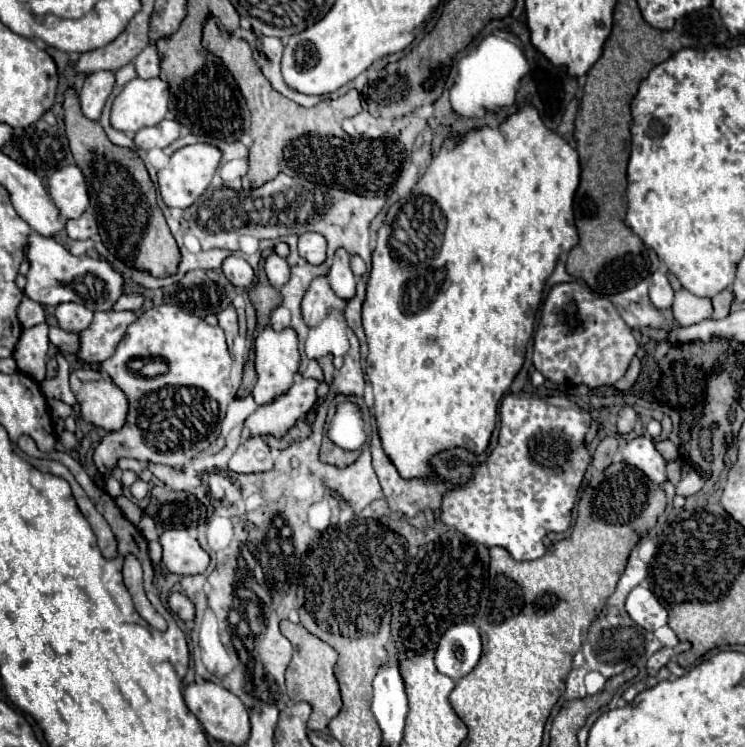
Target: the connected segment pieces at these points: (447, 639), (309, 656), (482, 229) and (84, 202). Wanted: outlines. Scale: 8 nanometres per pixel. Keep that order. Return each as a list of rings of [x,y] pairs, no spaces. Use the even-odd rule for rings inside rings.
[[[455,623],[439,639],[435,665],[439,673],[459,681],[477,665],[481,657],[481,637],[473,623]]]
[[[287,619],[279,623],[281,633],[291,641],[293,645],[293,659],[287,667],[287,695],[291,701],[307,701],[313,707],[313,713],[309,717],[309,729],[313,731],[323,731],[327,729],[327,723],[339,713],[341,709],[341,695],[339,695],[339,685],[333,675],[333,667],[337,661],[337,651],[321,641],[319,637],[311,635],[303,625],[295,625]]]
[[[525,105],[517,113],[507,117],[497,129],[491,129],[487,125],[481,129],[471,129],[455,145],[451,145],[451,139],[445,139],[439,155],[433,157],[423,177],[411,189],[411,197],[407,195],[389,207],[385,223],[379,229],[379,235],[375,241],[373,267],[369,273],[367,293],[363,301],[363,327],[365,327],[365,335],[369,343],[367,377],[373,385],[373,395],[375,395],[373,413],[377,419],[381,443],[385,447],[385,453],[389,455],[389,459],[393,459],[397,471],[401,471],[405,479],[431,473],[429,459],[439,451],[465,447],[471,453],[481,455],[487,449],[491,431],[497,421],[497,405],[523,365],[527,341],[533,331],[535,311],[541,303],[543,285],[547,277],[553,273],[559,255],[563,251],[571,251],[579,241],[575,221],[573,221],[573,195],[577,191],[577,185],[579,185],[577,151],[559,133],[545,127],[545,123],[541,121],[533,105]],[[427,337],[435,337],[435,343],[429,343]]]
[[[67,165],[49,177],[49,193],[57,209],[67,219],[77,219],[89,207],[89,193],[77,165]]]

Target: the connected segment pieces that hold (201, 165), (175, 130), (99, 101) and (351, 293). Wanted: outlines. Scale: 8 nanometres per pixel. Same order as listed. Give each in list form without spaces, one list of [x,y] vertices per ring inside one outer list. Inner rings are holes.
[[[197,143],[197,145],[187,145],[179,151],[175,151],[169,159],[169,165],[161,171],[157,171],[157,183],[159,183],[159,193],[165,201],[167,207],[181,207],[187,209],[191,207],[201,195],[203,191],[209,187],[217,167],[221,161],[221,151],[213,145],[205,145],[205,143]]]
[[[163,119],[161,123],[153,125],[153,127],[145,127],[141,131],[135,133],[135,145],[137,149],[153,149],[153,147],[167,147],[171,145],[177,137],[179,137],[179,129],[181,125],[175,119]]]
[[[99,71],[85,79],[83,89],[79,91],[79,103],[87,119],[97,121],[101,117],[103,105],[113,91],[113,83],[115,83],[115,75],[111,71]]]
[[[337,249],[327,281],[337,297],[345,301],[355,297],[355,275],[349,269],[349,253],[345,249]]]

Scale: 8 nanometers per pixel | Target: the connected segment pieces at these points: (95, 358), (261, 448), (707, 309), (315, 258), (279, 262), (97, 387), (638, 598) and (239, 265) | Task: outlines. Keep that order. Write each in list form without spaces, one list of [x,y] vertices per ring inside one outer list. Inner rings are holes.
[[[97,311],[91,325],[79,333],[79,363],[97,365],[109,359],[135,319],[131,311]]]
[[[261,435],[245,439],[229,461],[229,469],[235,473],[261,473],[273,467],[269,445]]]
[[[679,289],[675,291],[675,301],[671,305],[671,311],[681,327],[689,327],[709,319],[713,315],[713,305],[711,299],[703,299],[689,293],[687,289]]]
[[[305,233],[299,237],[299,255],[311,265],[321,265],[325,261],[327,241],[319,233]]]
[[[271,253],[267,257],[267,261],[265,261],[265,273],[269,277],[269,283],[279,289],[289,279],[289,265],[287,265],[287,261],[283,257]]]
[[[91,367],[75,369],[71,373],[71,389],[89,423],[107,431],[119,431],[125,425],[129,403],[109,375]]]
[[[635,587],[625,603],[631,619],[645,627],[647,631],[655,631],[663,625],[667,625],[667,611],[665,607],[657,601],[657,597],[645,589],[645,587]]]
[[[229,255],[223,261],[223,273],[235,287],[251,287],[253,283],[253,269],[241,255]]]

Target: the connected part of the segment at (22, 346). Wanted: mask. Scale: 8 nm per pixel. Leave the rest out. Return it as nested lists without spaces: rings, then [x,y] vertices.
[[[45,323],[25,329],[13,353],[13,359],[17,361],[19,371],[23,371],[25,375],[33,377],[39,383],[45,379],[45,361],[49,351],[47,331],[49,329]]]

